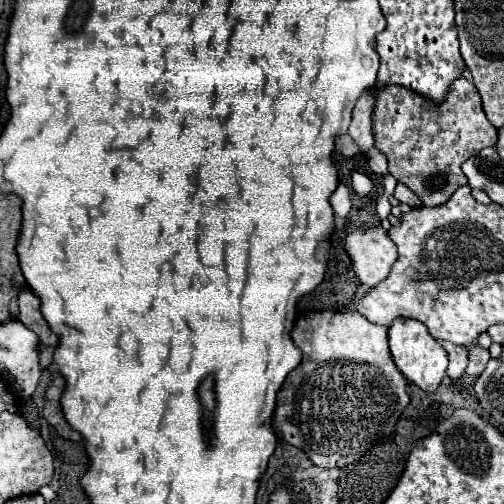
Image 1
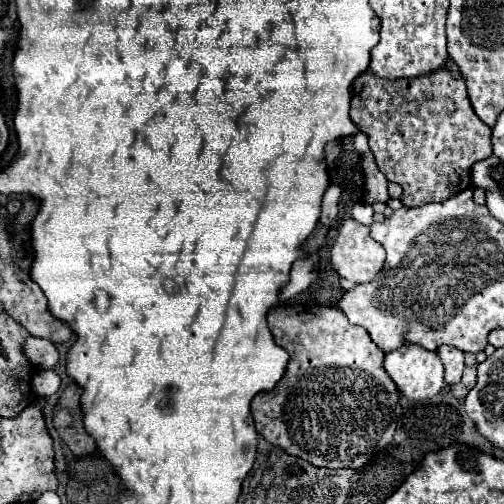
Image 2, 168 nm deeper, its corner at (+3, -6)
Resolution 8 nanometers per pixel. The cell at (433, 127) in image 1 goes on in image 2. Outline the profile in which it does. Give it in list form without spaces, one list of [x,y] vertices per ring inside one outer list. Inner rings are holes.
[[[439,69],[413,79],[381,79],[371,71],[361,73],[351,87],[351,119],[369,135],[369,145],[379,171],[403,187],[401,203],[405,207],[421,207],[441,203],[455,193],[471,187],[473,163],[487,159],[491,151],[491,127],[481,123],[473,113],[467,97],[465,79],[459,71]]]

